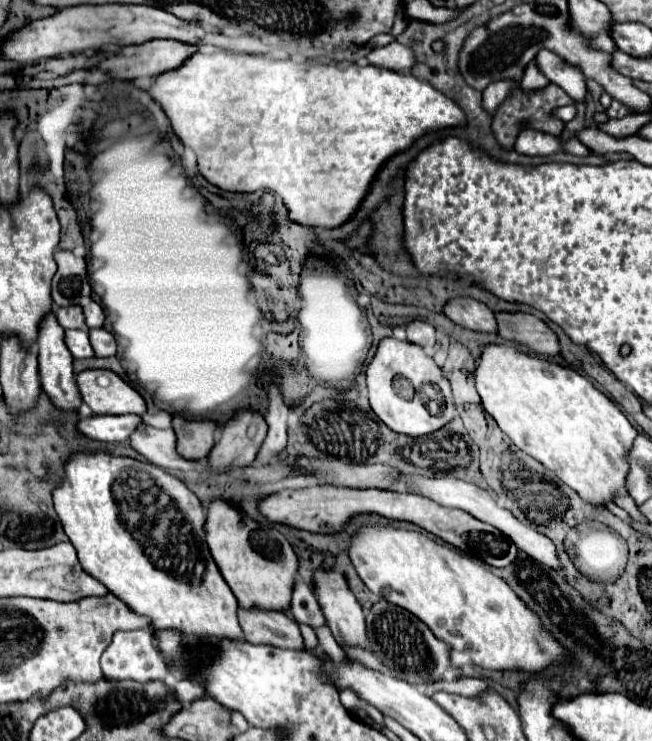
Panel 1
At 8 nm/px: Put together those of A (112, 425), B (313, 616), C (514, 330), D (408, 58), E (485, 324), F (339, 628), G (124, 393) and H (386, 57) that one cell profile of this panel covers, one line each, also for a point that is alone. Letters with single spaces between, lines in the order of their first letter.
A
B
C
D H
E
F
G

